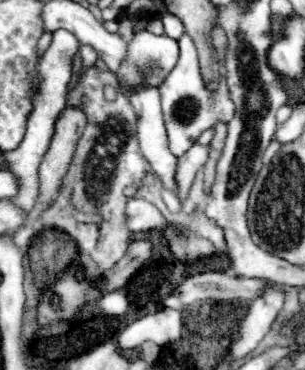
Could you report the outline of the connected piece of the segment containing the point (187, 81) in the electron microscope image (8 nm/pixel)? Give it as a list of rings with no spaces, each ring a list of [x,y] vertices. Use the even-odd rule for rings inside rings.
[[[190,35],[180,37],[180,59],[174,71],[166,77],[166,81],[160,85],[160,97],[162,97],[162,113],[164,113],[164,125],[168,131],[168,141],[170,141],[170,151],[180,157],[184,155],[196,139],[214,123],[222,121],[228,123],[234,117],[234,101],[230,99],[230,91],[226,87],[226,77],[220,79],[218,91],[210,91],[200,75],[198,67],[198,57],[196,57],[196,47],[190,39]]]

